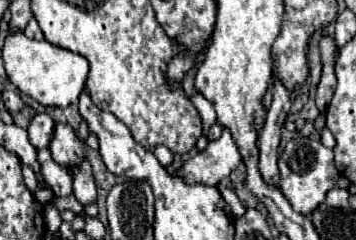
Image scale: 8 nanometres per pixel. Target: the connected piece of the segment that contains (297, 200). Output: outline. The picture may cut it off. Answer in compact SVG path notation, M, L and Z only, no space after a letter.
M294 137L286 143L284 151L278 159L280 171L280 191L292 203L294 211L302 215L310 215L320 203L324 203L326 193L336 187L340 173L334 167L334 153L332 149L324 147L318 139L312 137Z

